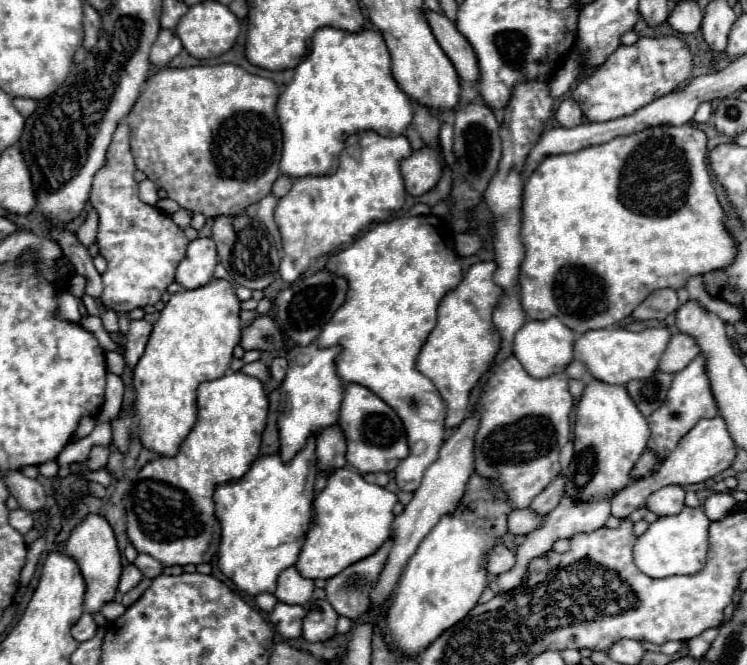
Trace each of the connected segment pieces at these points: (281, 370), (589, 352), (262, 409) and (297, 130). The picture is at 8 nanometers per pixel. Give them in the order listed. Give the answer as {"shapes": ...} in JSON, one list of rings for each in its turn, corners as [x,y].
{"shapes":[[[[274,358],[272,364],[270,364],[270,374],[276,382],[282,382],[284,376],[286,376],[286,368],[288,368],[288,362],[286,358]]],[[[626,328],[590,330],[574,342],[574,356],[586,366],[592,378],[604,384],[626,386],[632,380],[646,380],[656,372],[658,360],[666,350],[670,336],[672,334],[668,328],[646,328],[640,332],[632,332]]],[[[234,372],[222,376],[218,380],[202,382],[198,386],[198,420],[186,440],[182,442],[176,456],[160,456],[154,462],[148,462],[140,472],[132,490],[124,498],[126,506],[126,534],[132,546],[138,552],[150,554],[152,558],[160,560],[164,566],[186,566],[186,564],[200,564],[204,562],[206,552],[212,544],[218,542],[220,524],[214,518],[214,502],[212,494],[216,486],[224,482],[236,482],[246,474],[246,470],[254,464],[260,438],[268,418],[268,398],[264,394],[262,382],[250,378],[242,372]]],[[[318,28],[308,56],[294,68],[292,82],[282,90],[276,106],[284,148],[280,170],[290,178],[334,174],[344,140],[358,130],[398,136],[414,116],[412,100],[392,78],[390,52],[380,30],[346,32]]]]}

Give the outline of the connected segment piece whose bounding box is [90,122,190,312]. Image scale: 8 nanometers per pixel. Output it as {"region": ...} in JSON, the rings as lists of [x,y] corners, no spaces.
{"region":[[[122,122],[108,148],[106,166],[94,178],[94,194],[90,192],[90,204],[98,212],[96,244],[100,256],[108,262],[102,274],[104,292],[100,300],[114,312],[130,312],[156,304],[174,282],[176,268],[190,242],[168,214],[138,198],[138,182],[134,180],[136,166],[128,138],[128,126]]]}

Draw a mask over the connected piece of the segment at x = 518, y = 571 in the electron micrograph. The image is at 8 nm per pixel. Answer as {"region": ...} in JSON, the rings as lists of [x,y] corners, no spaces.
{"region":[[[562,498],[562,502],[560,502],[548,516],[544,516],[540,528],[536,528],[536,530],[532,530],[530,534],[524,536],[524,542],[522,542],[522,544],[518,546],[518,550],[516,550],[516,564],[514,564],[514,568],[508,570],[508,572],[504,572],[504,574],[500,574],[500,576],[496,578],[500,590],[506,592],[506,590],[514,590],[514,586],[520,586],[522,580],[524,580],[524,576],[528,574],[530,562],[532,562],[534,558],[540,558],[540,556],[548,554],[548,552],[552,550],[552,546],[554,546],[556,540],[560,540],[560,538],[570,540],[572,536],[576,536],[576,534],[580,534],[580,532],[594,532],[594,530],[600,530],[600,528],[606,526],[606,522],[608,522],[610,516],[612,516],[612,514],[610,514],[610,502],[608,502],[608,500],[580,504],[580,502],[570,502],[570,498]]]}

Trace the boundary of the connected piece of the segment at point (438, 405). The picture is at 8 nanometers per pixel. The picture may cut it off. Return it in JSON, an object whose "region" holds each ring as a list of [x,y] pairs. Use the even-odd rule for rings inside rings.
{"region":[[[434,214],[416,216],[416,218],[404,216],[390,222],[380,222],[378,226],[370,228],[352,246],[332,254],[326,266],[322,268],[324,272],[346,278],[348,294],[346,294],[346,302],[336,310],[334,318],[330,318],[330,322],[322,328],[320,336],[316,338],[316,346],[318,348],[340,346],[342,350],[338,352],[334,364],[342,382],[344,384],[354,382],[354,384],[366,386],[368,390],[378,394],[378,398],[382,398],[400,416],[406,428],[408,446],[410,446],[408,458],[404,458],[394,470],[396,484],[402,492],[416,492],[426,468],[438,460],[438,452],[444,446],[444,432],[446,432],[444,402],[440,400],[432,380],[426,378],[416,368],[416,358],[428,334],[436,326],[438,306],[442,298],[450,290],[454,290],[462,280],[462,268],[460,268],[458,254],[454,252],[452,238],[454,234],[448,222],[444,222]]]}

